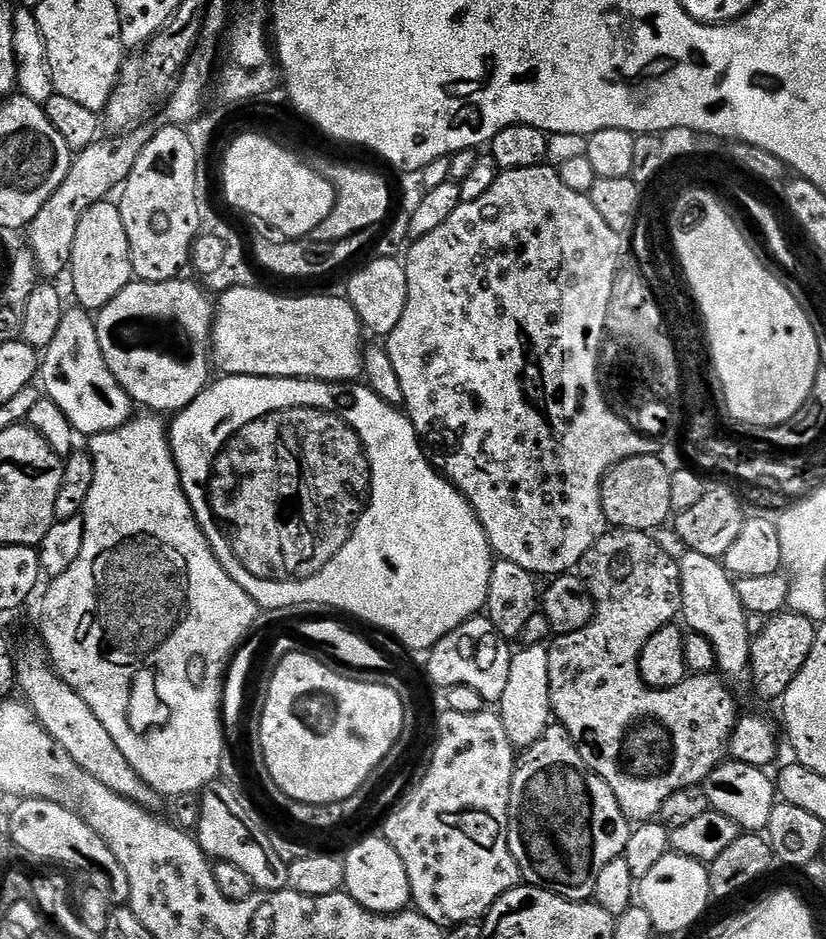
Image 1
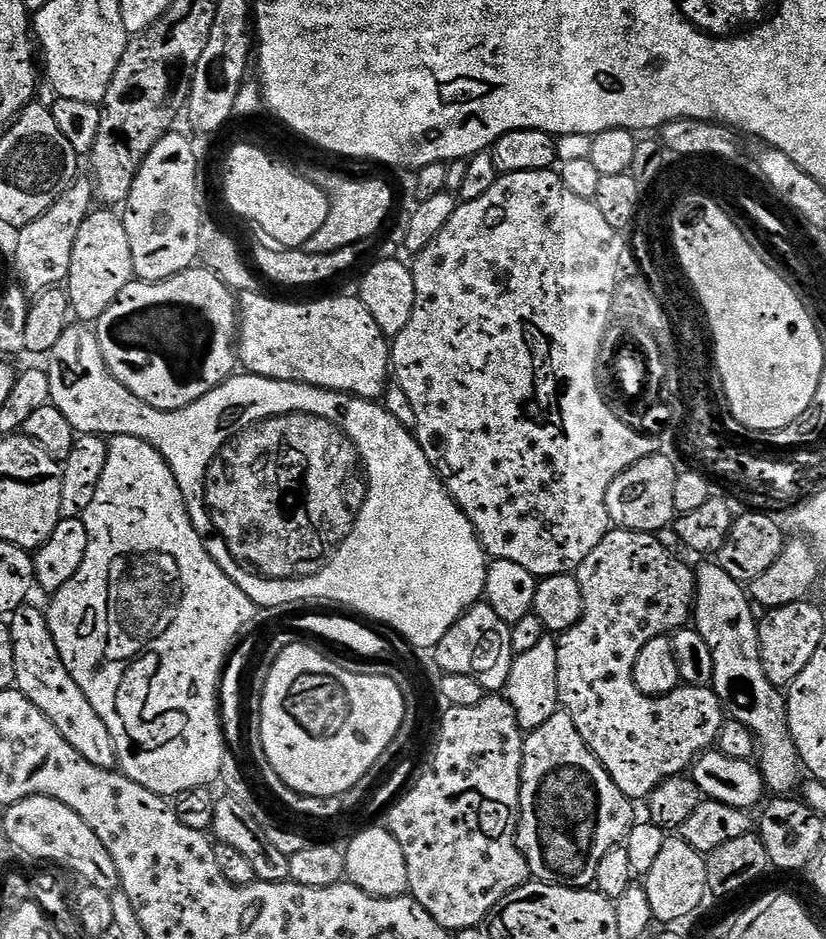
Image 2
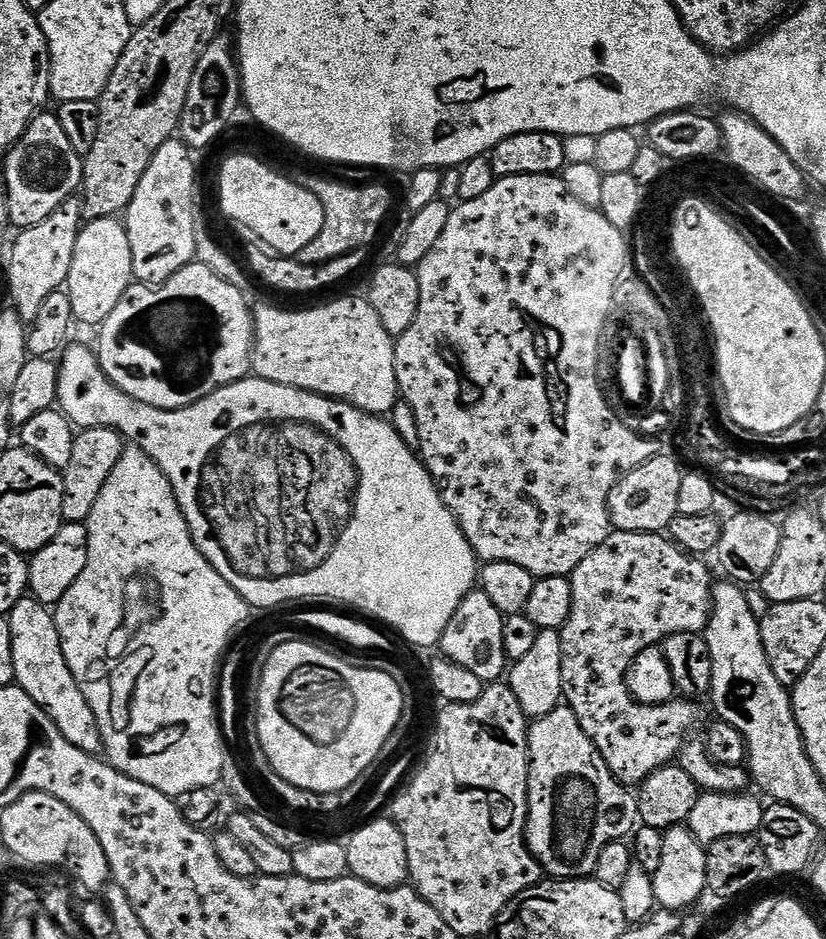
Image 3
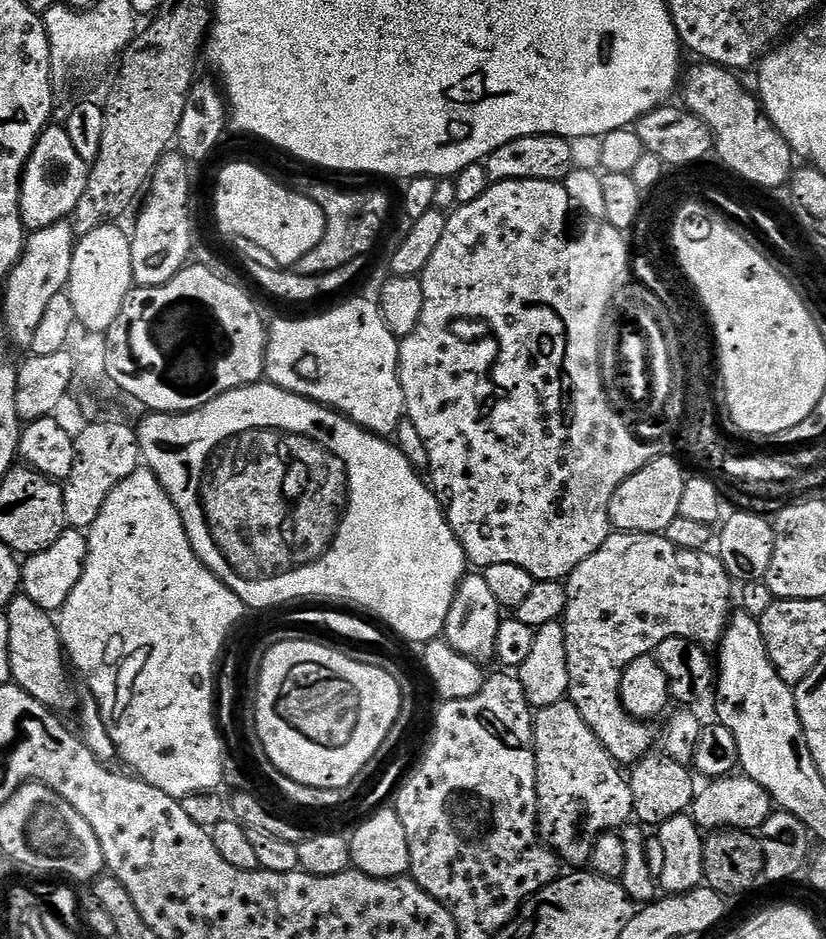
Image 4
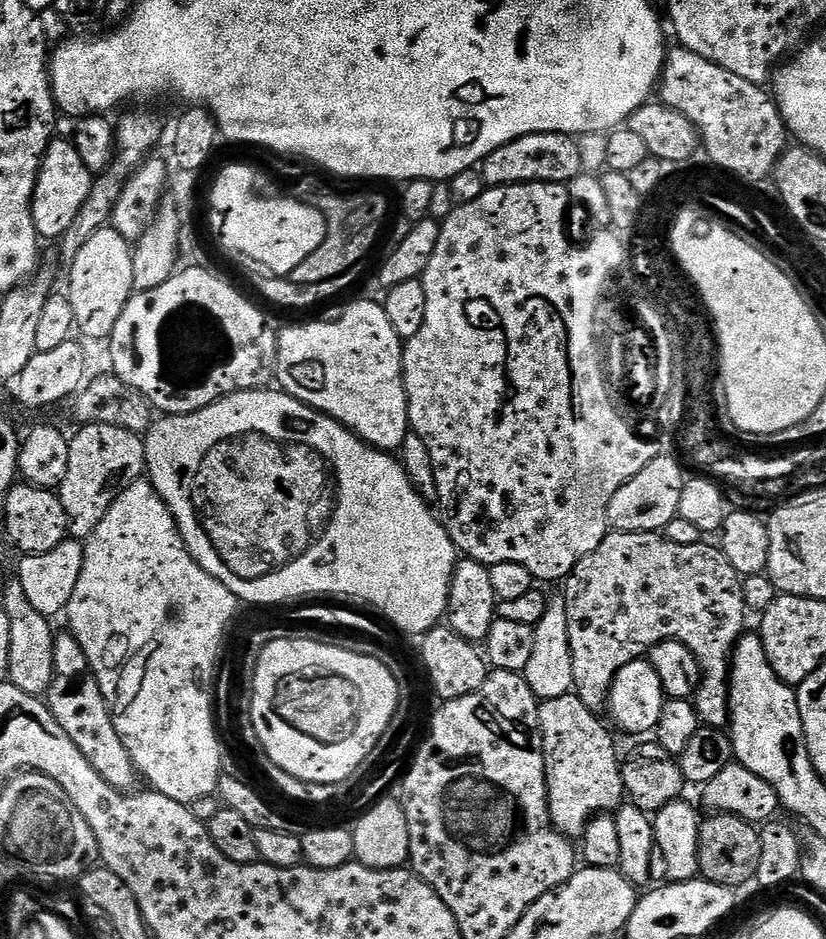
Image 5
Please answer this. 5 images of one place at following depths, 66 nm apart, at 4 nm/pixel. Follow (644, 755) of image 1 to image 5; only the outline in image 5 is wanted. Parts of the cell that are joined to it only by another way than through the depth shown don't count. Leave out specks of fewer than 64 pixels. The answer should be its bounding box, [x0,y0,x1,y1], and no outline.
[562,531,750,729]

